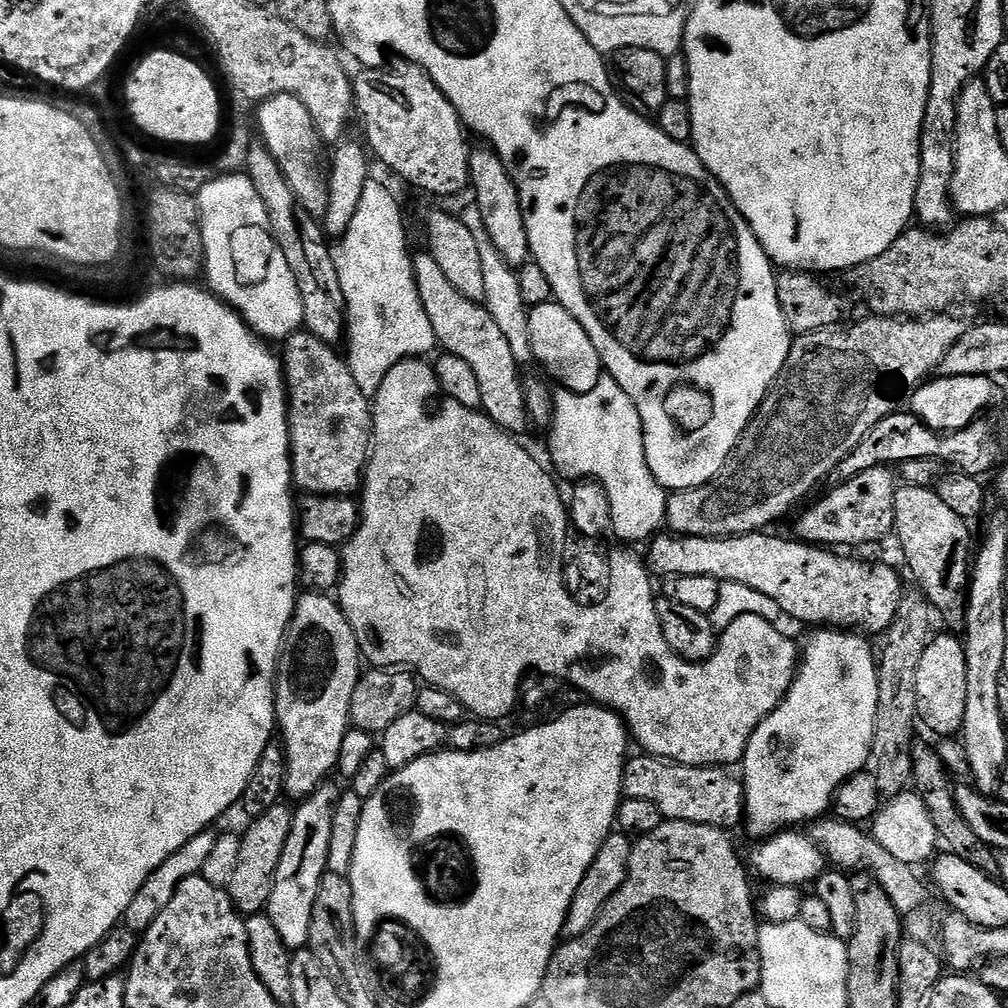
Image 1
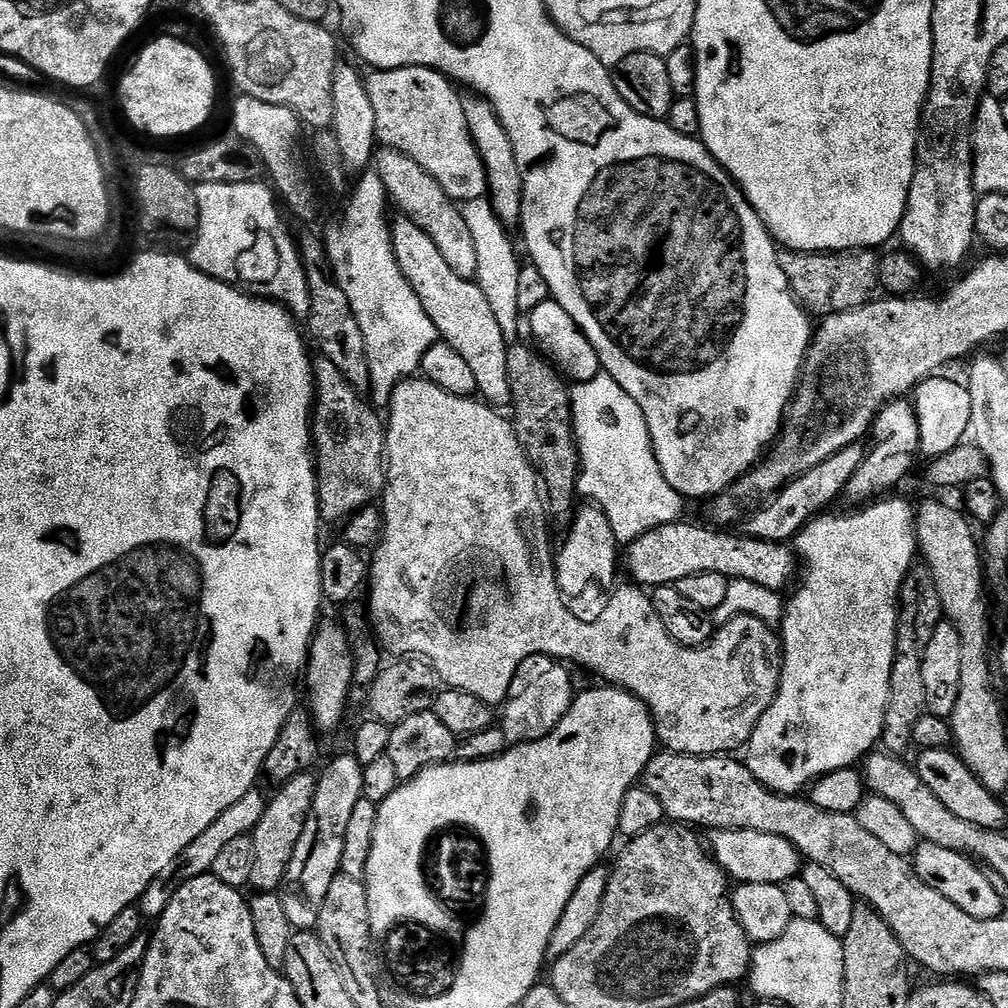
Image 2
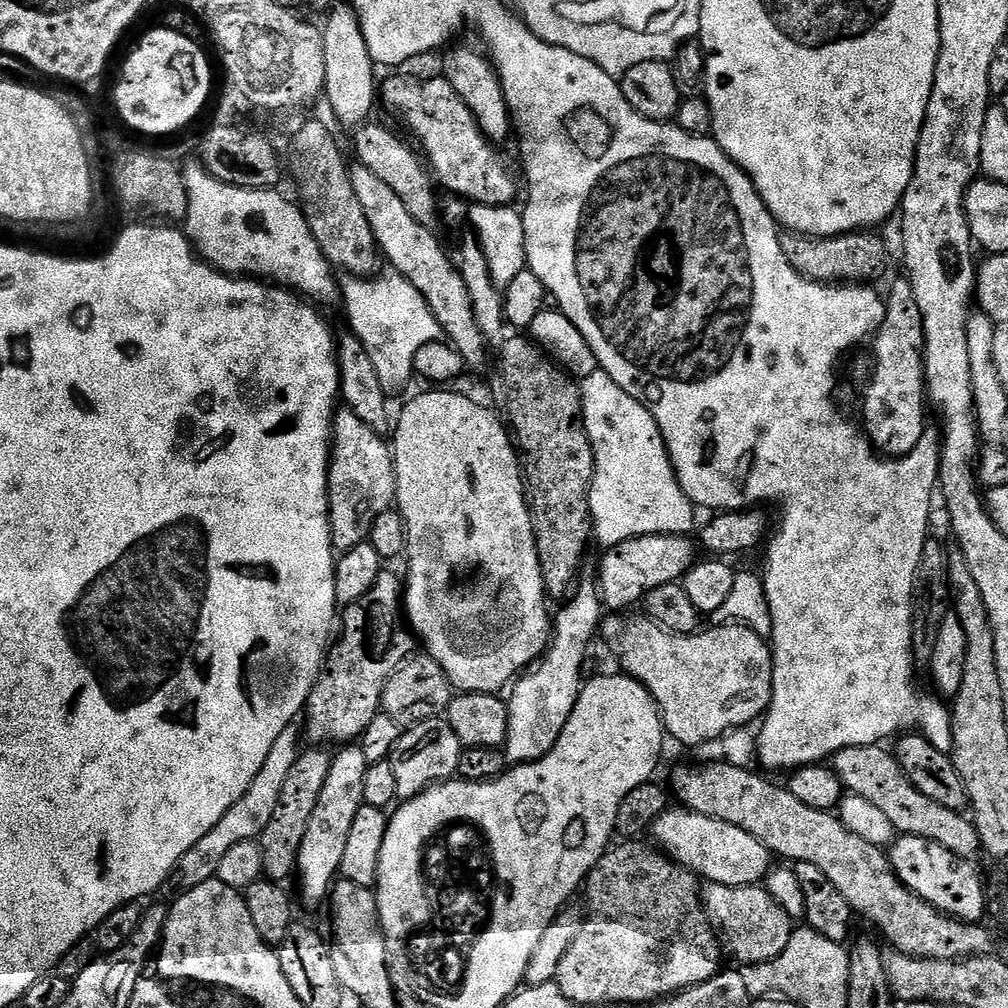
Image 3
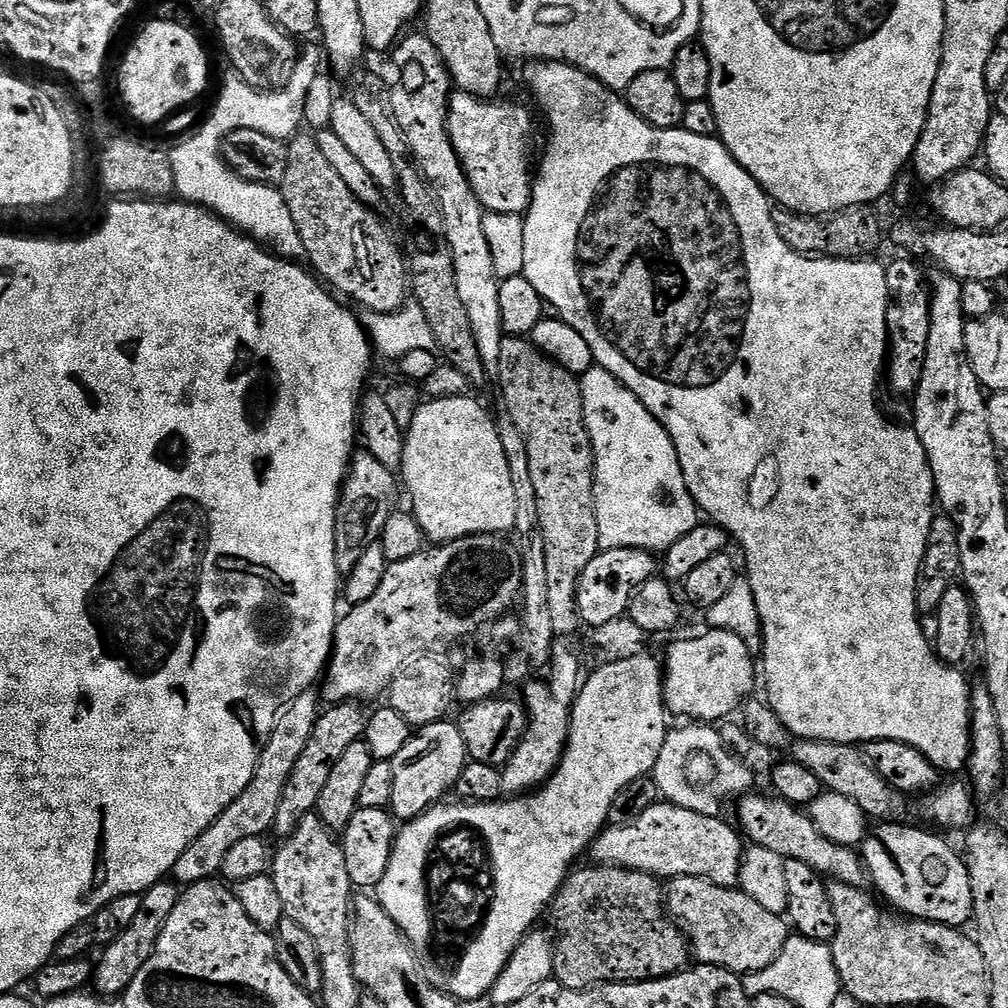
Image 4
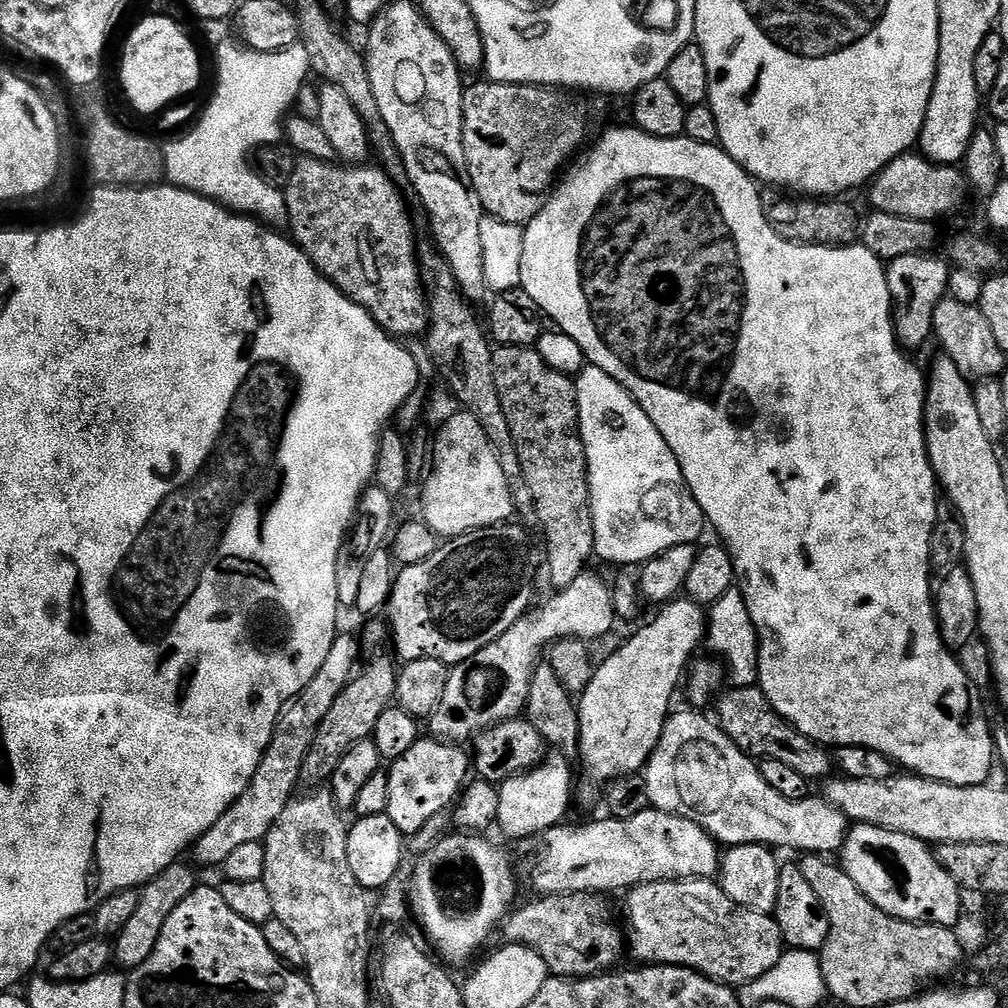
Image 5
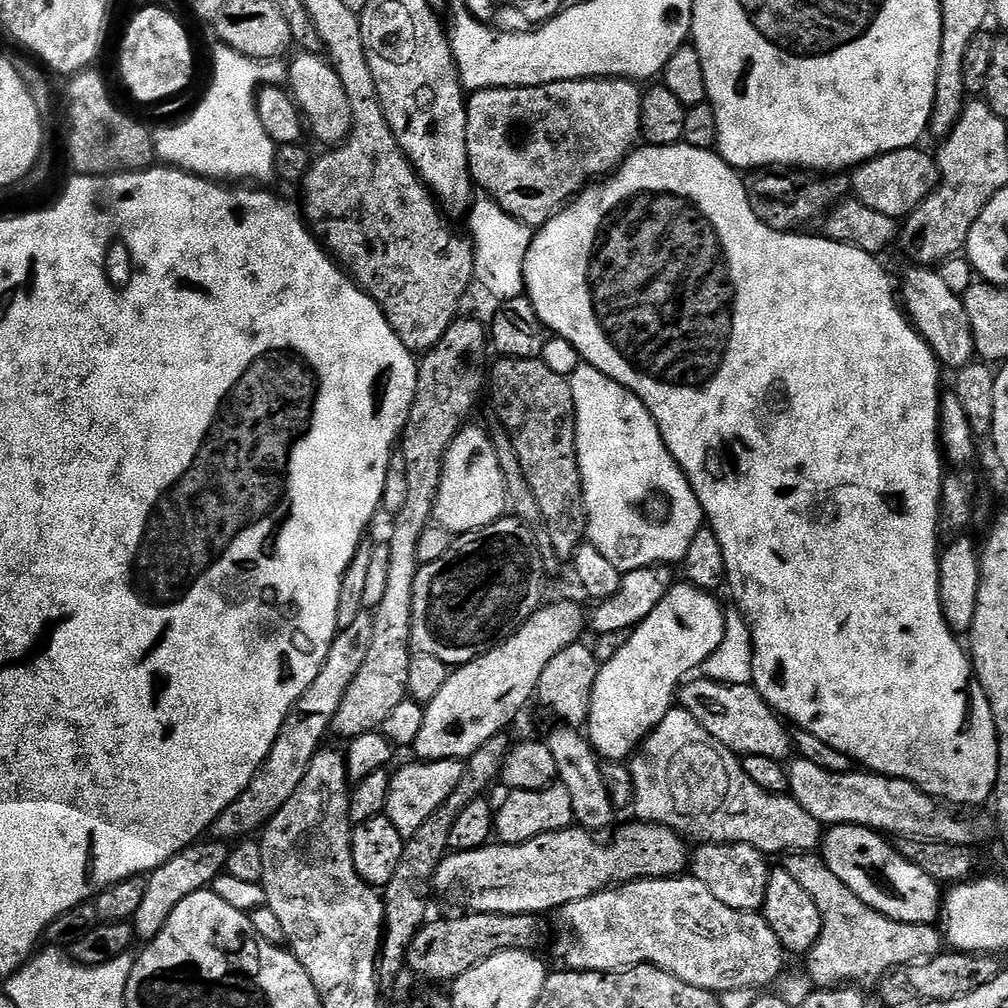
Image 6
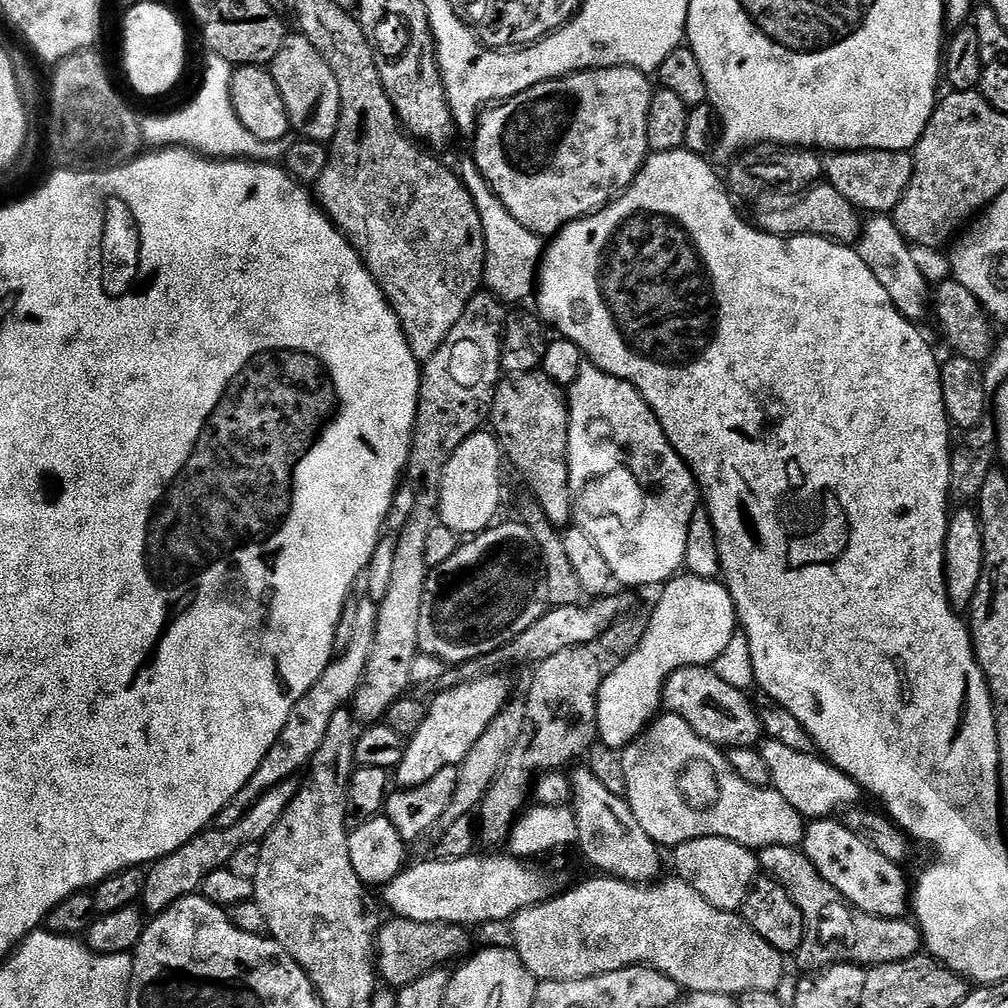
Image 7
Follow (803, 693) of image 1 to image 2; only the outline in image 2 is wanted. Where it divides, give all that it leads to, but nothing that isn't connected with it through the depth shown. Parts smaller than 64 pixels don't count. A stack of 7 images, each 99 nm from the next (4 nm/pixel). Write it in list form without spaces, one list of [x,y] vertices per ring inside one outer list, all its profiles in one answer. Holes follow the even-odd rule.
[[[880,498],[875,502],[869,503],[861,512],[856,512],[853,516],[832,516],[833,514],[821,514],[816,519],[809,522],[808,525],[800,532],[800,535],[796,537],[794,541],[794,552],[798,557],[799,563],[802,565],[802,575],[799,577],[800,589],[793,594],[792,597],[787,597],[786,607],[784,609],[784,618],[782,621],[782,629],[784,628],[784,636],[782,632],[782,667],[780,670],[780,688],[776,691],[776,700],[766,710],[766,714],[762,714],[762,718],[758,722],[758,726],[752,731],[752,737],[747,742],[746,763],[748,766],[749,774],[760,783],[763,788],[768,788],[772,792],[779,792],[781,796],[796,796],[797,794],[809,787],[813,780],[819,778],[819,776],[825,776],[830,774],[834,770],[842,770],[843,768],[850,768],[859,765],[861,761],[865,759],[877,747],[880,739],[881,730],[884,728],[884,711],[886,710],[886,702],[888,701],[890,674],[892,673],[892,667],[894,666],[894,658],[896,657],[896,627],[900,621],[900,609],[898,607],[898,601],[900,598],[900,587],[904,584],[904,580],[913,571],[912,559],[915,561],[918,556],[918,549],[916,546],[916,518],[914,515],[913,505],[908,505],[904,500],[892,500],[893,498]]]

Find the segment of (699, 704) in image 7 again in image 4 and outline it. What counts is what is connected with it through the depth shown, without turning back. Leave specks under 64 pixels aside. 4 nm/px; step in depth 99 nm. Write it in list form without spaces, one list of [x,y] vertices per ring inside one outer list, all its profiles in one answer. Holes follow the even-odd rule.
[[[752,698],[743,705],[744,720],[752,731],[752,736],[764,748],[788,748],[793,744],[791,759],[797,760],[810,774],[818,774],[818,782],[821,789],[842,794],[842,798],[850,798],[864,815],[875,818],[880,822],[900,822],[905,819],[904,800],[905,793],[898,792],[885,780],[878,778],[874,770],[866,762],[859,747],[838,742],[822,742],[821,740],[796,740],[789,736],[780,726],[780,719],[774,714],[774,710],[768,707],[763,699]]]

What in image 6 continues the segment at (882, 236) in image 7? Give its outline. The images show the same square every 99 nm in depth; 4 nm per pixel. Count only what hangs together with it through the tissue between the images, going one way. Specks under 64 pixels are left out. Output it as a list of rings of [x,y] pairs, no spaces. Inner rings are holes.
[[[908,266],[904,272],[902,308],[945,369],[959,370],[973,363],[976,347],[970,330],[970,320],[966,318],[964,301],[957,293],[946,290],[935,267]]]

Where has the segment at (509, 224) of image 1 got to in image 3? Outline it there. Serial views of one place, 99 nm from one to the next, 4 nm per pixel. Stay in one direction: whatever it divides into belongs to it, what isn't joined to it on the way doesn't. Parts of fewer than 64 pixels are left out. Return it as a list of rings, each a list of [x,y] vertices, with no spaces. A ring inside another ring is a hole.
[[[459,44],[449,47],[443,53],[445,54],[443,79],[448,80],[450,86],[454,86],[454,94],[458,94],[462,102],[466,102],[470,114],[474,114],[486,139],[491,140],[497,146],[503,145],[503,140],[508,135],[511,137],[514,129],[512,115],[506,106],[506,94],[502,90],[502,82],[496,72],[496,66],[481,49],[480,53],[478,49],[471,48],[468,44]]]

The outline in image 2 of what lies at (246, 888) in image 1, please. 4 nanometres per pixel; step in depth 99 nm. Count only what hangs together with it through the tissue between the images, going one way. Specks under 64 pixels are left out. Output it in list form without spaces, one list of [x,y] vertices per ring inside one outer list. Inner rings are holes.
[[[311,771],[300,772],[290,782],[279,785],[276,792],[265,803],[264,813],[258,826],[250,833],[253,846],[253,862],[250,866],[248,883],[257,893],[276,892],[284,880],[286,866],[290,866],[290,858],[294,858],[294,846],[298,846],[298,838],[302,834],[302,826],[314,802],[316,776]]]

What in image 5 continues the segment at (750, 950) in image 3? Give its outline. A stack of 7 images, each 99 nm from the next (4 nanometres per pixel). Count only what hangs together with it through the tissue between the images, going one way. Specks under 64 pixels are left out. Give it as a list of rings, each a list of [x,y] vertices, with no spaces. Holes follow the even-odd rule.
[[[715,879],[710,880],[659,880],[649,884],[640,884],[637,888],[631,889],[627,893],[628,901],[624,904],[624,920],[626,925],[626,948],[636,962],[643,962],[645,965],[654,964],[681,964],[683,968],[693,968],[696,972],[701,972],[703,976],[708,976],[712,980],[717,980],[723,984],[739,986],[749,984],[754,978],[762,978],[766,970],[774,970],[778,958],[786,951],[786,945],[782,934],[778,930],[775,919],[767,912],[755,912],[749,908],[738,906],[738,902],[730,899],[725,892],[720,889],[719,883]]]

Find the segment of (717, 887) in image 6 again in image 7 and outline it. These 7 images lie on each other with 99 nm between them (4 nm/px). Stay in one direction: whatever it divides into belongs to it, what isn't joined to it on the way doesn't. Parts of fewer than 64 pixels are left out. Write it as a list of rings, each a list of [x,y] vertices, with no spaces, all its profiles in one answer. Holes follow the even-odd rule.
[[[694,838],[682,842],[674,849],[676,856],[675,875],[685,880],[710,906],[718,906],[718,910],[739,913],[743,909],[748,891],[758,875],[758,856],[751,848],[744,848],[738,842],[726,838]]]

